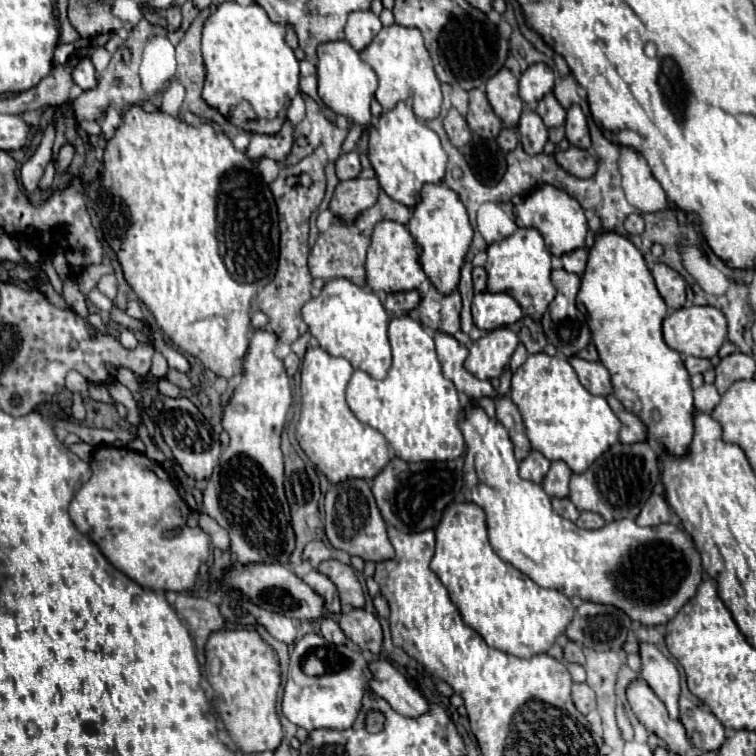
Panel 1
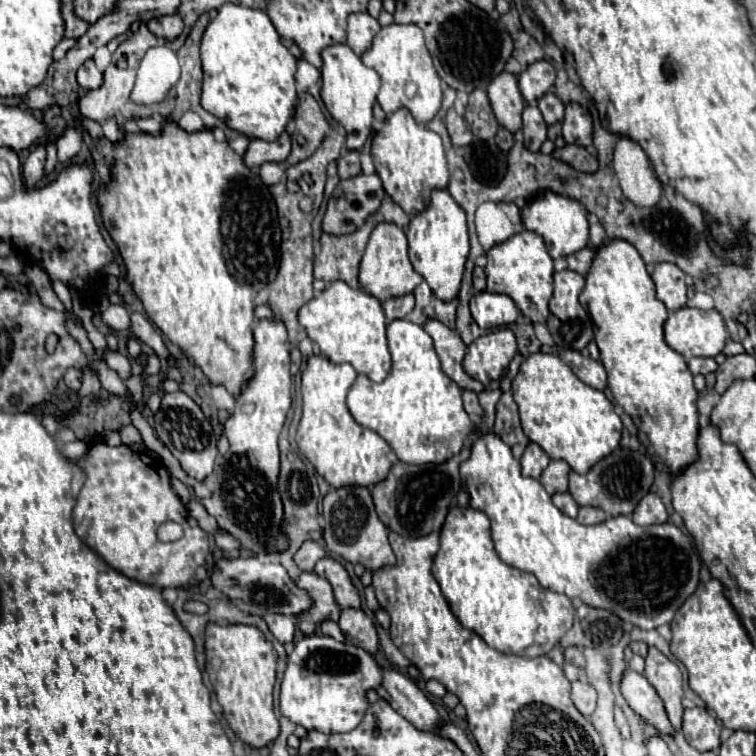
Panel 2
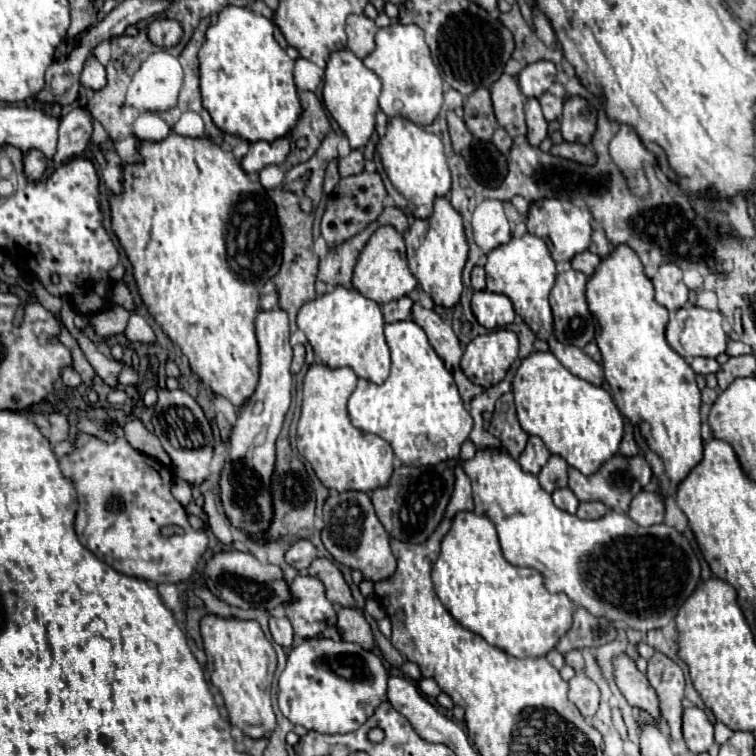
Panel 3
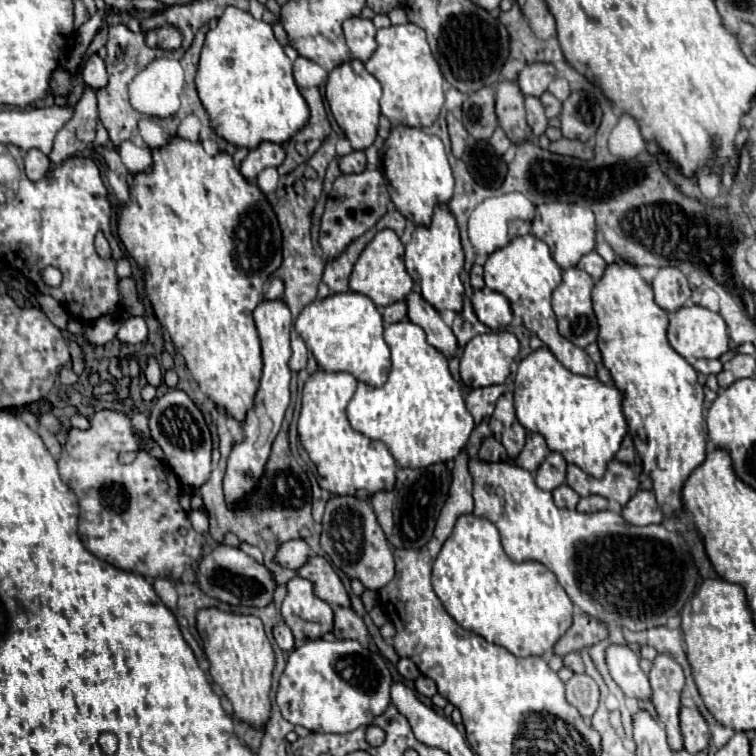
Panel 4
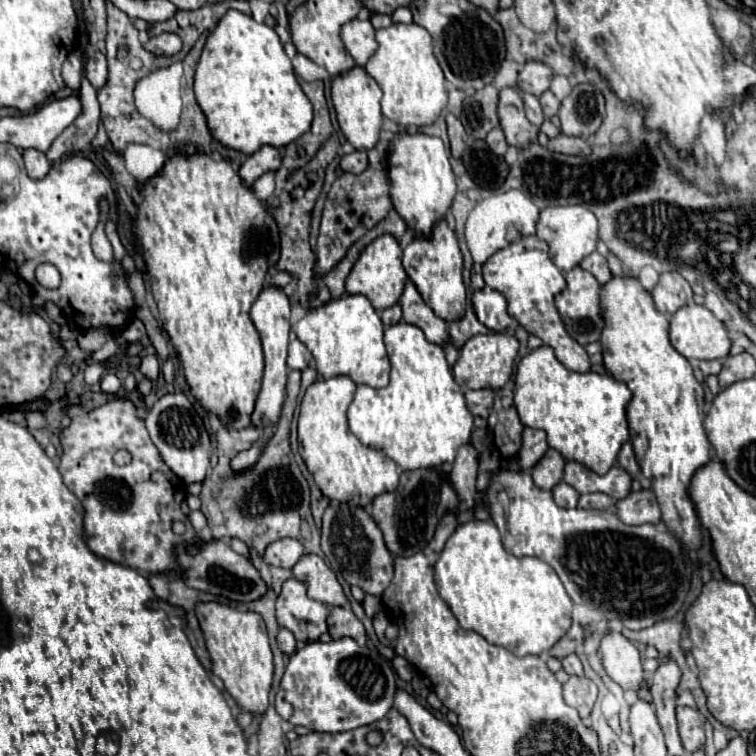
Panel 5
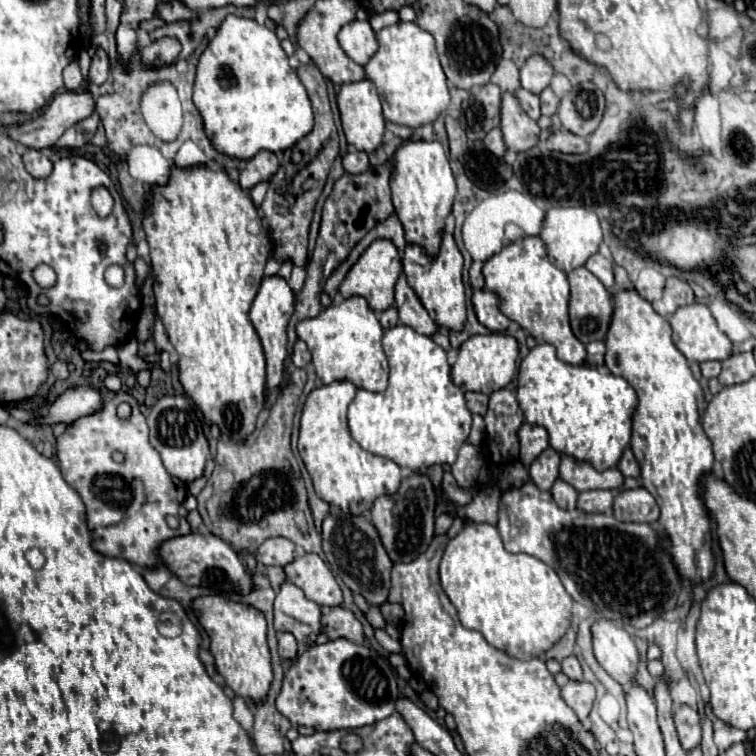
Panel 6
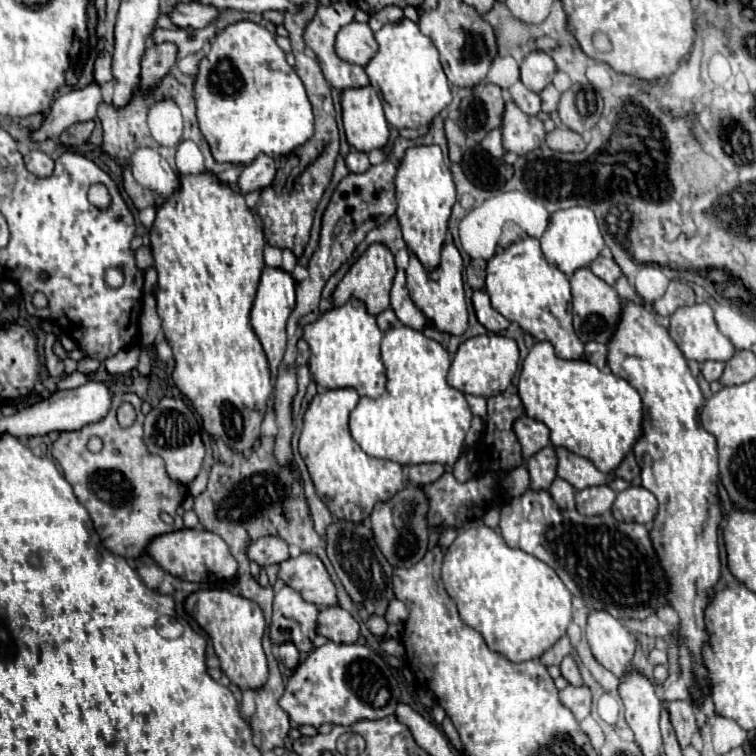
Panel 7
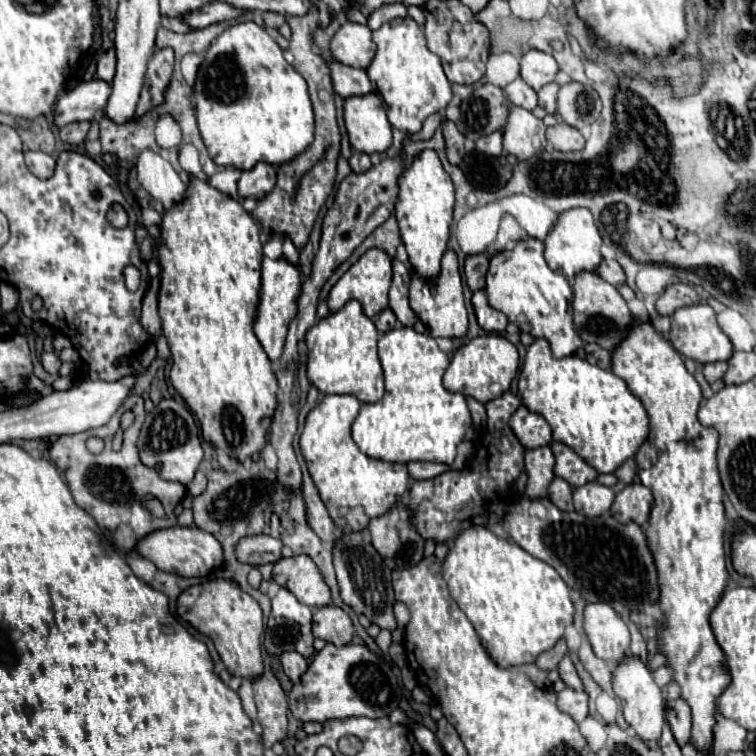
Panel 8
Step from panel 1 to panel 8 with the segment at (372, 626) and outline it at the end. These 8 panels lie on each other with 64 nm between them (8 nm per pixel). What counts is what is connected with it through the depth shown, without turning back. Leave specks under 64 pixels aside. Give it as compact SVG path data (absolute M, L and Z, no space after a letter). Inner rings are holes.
M322 606L314 608L314 628L316 638L324 638L326 642L332 642L336 646L350 644L356 628L350 620L350 616L338 608L338 606Z

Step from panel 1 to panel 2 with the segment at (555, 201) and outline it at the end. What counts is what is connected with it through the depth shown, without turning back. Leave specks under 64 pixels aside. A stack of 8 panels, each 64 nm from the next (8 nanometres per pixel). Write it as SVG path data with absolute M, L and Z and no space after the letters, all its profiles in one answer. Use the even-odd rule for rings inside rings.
M540 192L536 198L528 200L528 204L520 210L522 224L540 234L546 242L546 248L552 258L570 256L572 252L578 252L588 244L588 212L586 208L568 196L560 196L556 192Z

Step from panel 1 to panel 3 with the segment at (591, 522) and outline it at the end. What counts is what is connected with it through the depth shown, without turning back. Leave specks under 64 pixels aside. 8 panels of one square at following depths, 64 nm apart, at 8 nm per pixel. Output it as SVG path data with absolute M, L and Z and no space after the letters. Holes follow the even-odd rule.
M582 502L576 512L580 520L598 520L600 516L606 516L606 514L608 514L608 508L602 502Z

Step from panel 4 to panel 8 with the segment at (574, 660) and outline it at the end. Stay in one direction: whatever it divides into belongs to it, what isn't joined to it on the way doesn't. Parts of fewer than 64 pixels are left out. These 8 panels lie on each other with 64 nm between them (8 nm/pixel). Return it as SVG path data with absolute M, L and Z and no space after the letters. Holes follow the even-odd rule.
M570 656L562 658L562 662L558 664L558 672L560 672L560 678L564 680L566 686L570 686L574 690L582 690L582 680L580 680L580 676L578 676L578 672L576 672Z

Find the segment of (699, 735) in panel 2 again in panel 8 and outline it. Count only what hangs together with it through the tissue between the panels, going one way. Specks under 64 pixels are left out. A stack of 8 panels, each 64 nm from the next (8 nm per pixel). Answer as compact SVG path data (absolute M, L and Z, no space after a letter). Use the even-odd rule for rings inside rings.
M678 698L678 700L670 700L666 702L666 720L674 732L674 738L680 746L690 742L690 734L692 734L692 714L688 708L688 702Z

